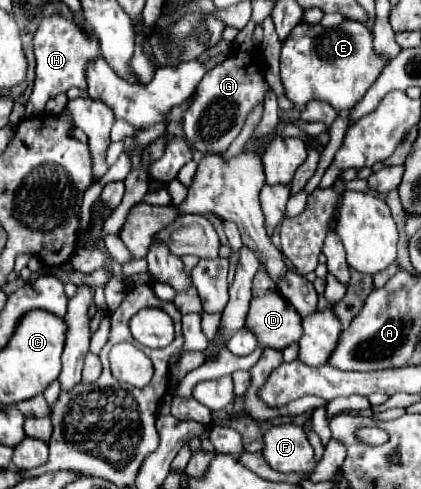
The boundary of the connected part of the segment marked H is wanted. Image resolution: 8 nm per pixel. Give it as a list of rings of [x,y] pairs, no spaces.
[[[52,16],[42,20],[34,36],[34,56],[36,56],[36,80],[32,94],[26,102],[26,116],[42,114],[50,98],[66,92],[72,86],[86,88],[86,64],[100,56],[100,46],[94,36],[86,36],[84,32],[80,32],[74,20]]]

